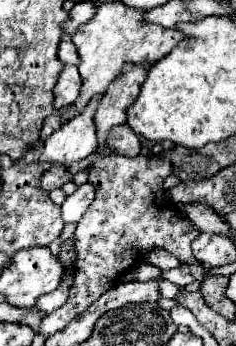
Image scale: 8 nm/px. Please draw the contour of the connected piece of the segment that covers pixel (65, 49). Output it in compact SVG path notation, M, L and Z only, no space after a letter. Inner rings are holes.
M66 33L62 35L62 41L60 41L60 45L58 45L58 59L60 59L62 63L70 63L70 65L78 65L78 63L80 63L76 45L72 43L72 39L70 39Z

